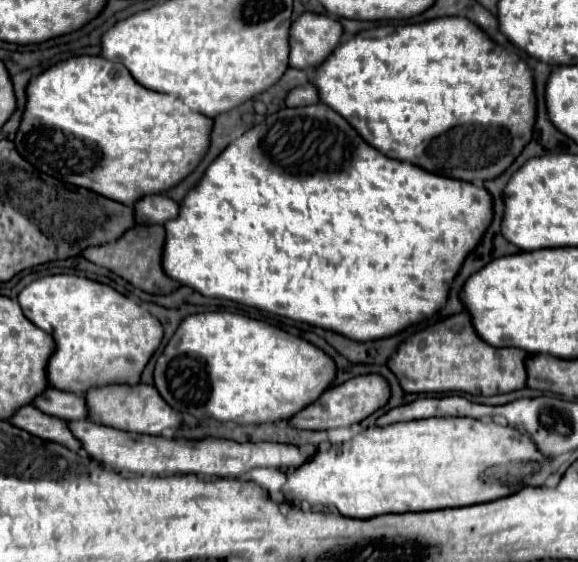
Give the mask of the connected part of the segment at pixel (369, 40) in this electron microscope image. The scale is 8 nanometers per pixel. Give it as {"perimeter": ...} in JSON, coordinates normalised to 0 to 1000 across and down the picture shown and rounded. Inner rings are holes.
{"perimeter":[[[763,30],[763,34],[749,34],[739,41],[725,41],[725,44],[663,44],[663,48],[628,55],[628,59],[614,62],[607,73],[590,77],[573,94],[573,101],[548,123],[548,155],[552,155],[555,180],[566,183],[583,201],[590,201],[600,215],[607,215],[607,222],[625,237],[625,244],[638,258],[656,265],[663,276],[670,276],[676,283],[715,290],[746,308],[753,304],[756,311],[815,322],[815,326],[846,322],[846,319],[863,315],[870,304],[877,304],[884,297],[884,290],[898,279],[898,272],[908,265],[908,258],[919,251],[926,212],[929,212],[929,173],[926,173],[922,126],[912,119],[912,112],[901,101],[894,101],[881,87],[874,91],[874,84],[863,80],[860,73],[853,73],[829,44],[822,44],[801,30]]]}

